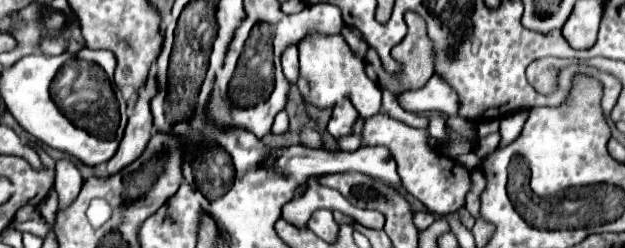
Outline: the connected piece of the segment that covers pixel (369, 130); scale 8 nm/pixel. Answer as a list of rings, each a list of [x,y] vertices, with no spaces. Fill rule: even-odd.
[[[376,114],[368,120],[364,120],[364,132],[362,132],[362,144],[370,146],[388,146],[394,160],[398,162],[398,174],[404,188],[418,200],[424,202],[424,206],[434,214],[452,214],[466,204],[466,194],[470,192],[472,178],[470,172],[454,158],[446,156],[444,152],[438,152],[428,142],[428,132],[422,128],[410,128],[386,114]]]

